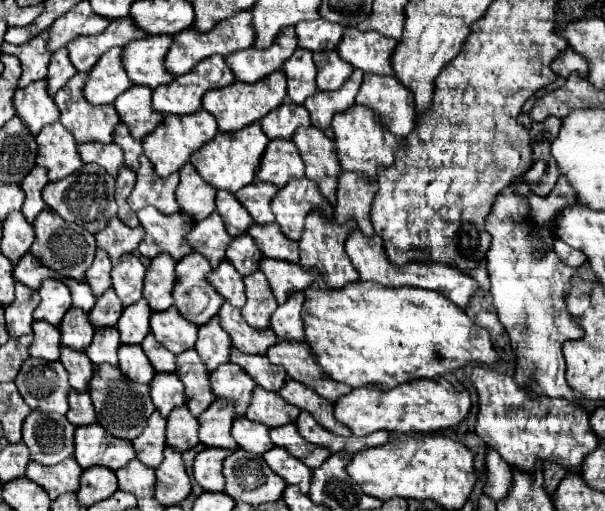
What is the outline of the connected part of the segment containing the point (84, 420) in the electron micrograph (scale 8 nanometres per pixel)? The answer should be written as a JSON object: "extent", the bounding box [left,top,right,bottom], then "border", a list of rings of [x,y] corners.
{"extent":[66,392,96,426],"border":[[[70,392],[68,396],[68,412],[66,418],[74,424],[74,426],[88,426],[96,422],[96,414],[94,414],[94,406],[92,406],[92,398],[90,392]]]}

